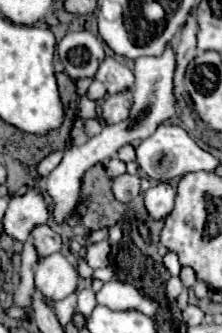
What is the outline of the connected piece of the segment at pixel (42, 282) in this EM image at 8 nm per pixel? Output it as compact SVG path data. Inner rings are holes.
M54 252L42 258L34 274L36 290L52 302L70 296L78 288L78 280L78 272L72 268L72 264L64 258L62 252Z

